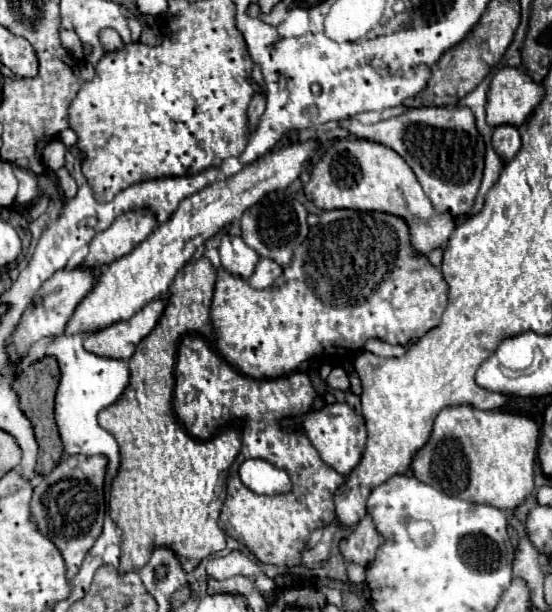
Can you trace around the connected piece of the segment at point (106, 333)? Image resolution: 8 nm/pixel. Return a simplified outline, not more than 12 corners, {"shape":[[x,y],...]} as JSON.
{"shape":[[166,298],[146,304],[128,322],[92,332],[84,348],[128,360],[164,312]]}

